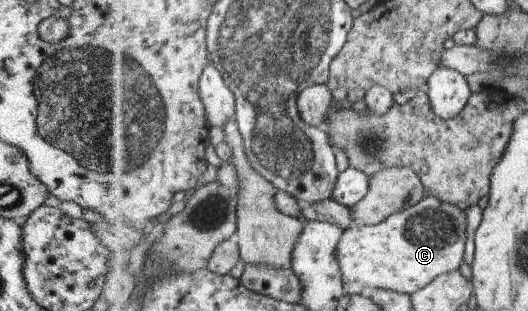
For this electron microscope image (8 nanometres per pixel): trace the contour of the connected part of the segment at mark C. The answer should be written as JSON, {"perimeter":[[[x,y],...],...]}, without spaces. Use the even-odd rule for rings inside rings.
{"perimeter":[[[426,196],[417,205],[394,213],[388,220],[374,225],[355,225],[344,231],[337,248],[337,257],[342,269],[346,295],[366,294],[377,288],[414,294],[427,287],[437,277],[457,272],[463,265],[467,243],[467,213],[458,205],[441,201],[441,198]]]}

